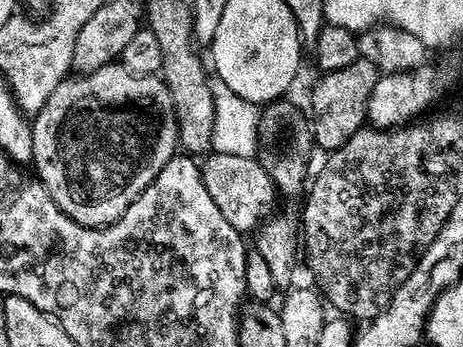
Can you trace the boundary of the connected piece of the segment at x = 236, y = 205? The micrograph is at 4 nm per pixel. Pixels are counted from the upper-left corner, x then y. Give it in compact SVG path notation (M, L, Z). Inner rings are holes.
M215 152L206 160L202 165L204 182L211 197L227 217L227 222L241 233L253 232L271 214L270 209L278 198L276 184L268 169L256 157L229 155L226 152Z

